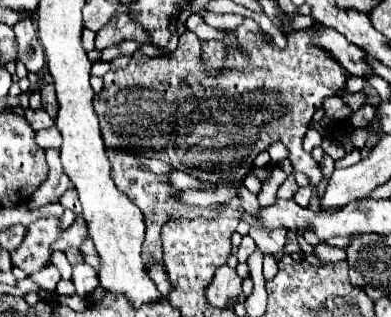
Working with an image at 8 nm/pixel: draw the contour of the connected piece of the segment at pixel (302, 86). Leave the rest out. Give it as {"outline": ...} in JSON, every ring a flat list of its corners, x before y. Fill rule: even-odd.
{"outline":[[244,18,244,22,242,22,232,34,234,34,236,40,238,40,238,48,236,48,236,46,226,46,224,68,222,68,222,72,220,72,218,76,210,76,210,74,206,74,206,72,202,70,202,64,204,64,204,58,202,58,202,40,200,40,194,32,190,32,188,28,180,34,178,48,174,50,174,54,170,56,170,60,164,60,164,64,148,64,148,62,144,62,144,56,136,52,136,54,134,54,134,60,128,64,128,68,116,70,116,72,108,72,108,74,104,76,104,90,94,98,94,110,96,110,98,118,100,118,100,130,102,130,102,136,104,136,106,146,108,146,110,150,128,150,130,154,140,156,140,158,158,158,158,160,168,162,174,170,188,172,188,174,196,176,196,178,202,180,202,182,220,184,220,182,230,182,230,180,242,180,242,176,244,176,244,174,248,172,248,168,252,166,254,156,260,154,260,152,264,152,264,150,268,150,268,146,270,146,274,140,280,140,280,142,286,146,286,150,288,150,288,158,290,158,290,164,294,166,294,170,296,170,296,172,304,172,304,174,310,178,312,186,320,184,322,172,320,172,318,164,312,160,312,156,310,156,308,152,302,150,302,138,304,138,304,134,306,134,306,130,308,130,308,122,310,122,312,114,322,106,322,102,324,102,326,96,334,96,334,94,338,94,338,92,344,90,346,80,348,80,350,74,348,74,348,72,324,50,324,48,312,44,312,38,316,36,316,30,306,28,306,30,296,30,296,32,292,32,292,34,286,32,284,36,288,38,288,46,286,46,284,50,280,50,280,48,272,42,272,38,270,38,270,40,264,40,264,38,262,38,262,28,260,28,252,18]]}

